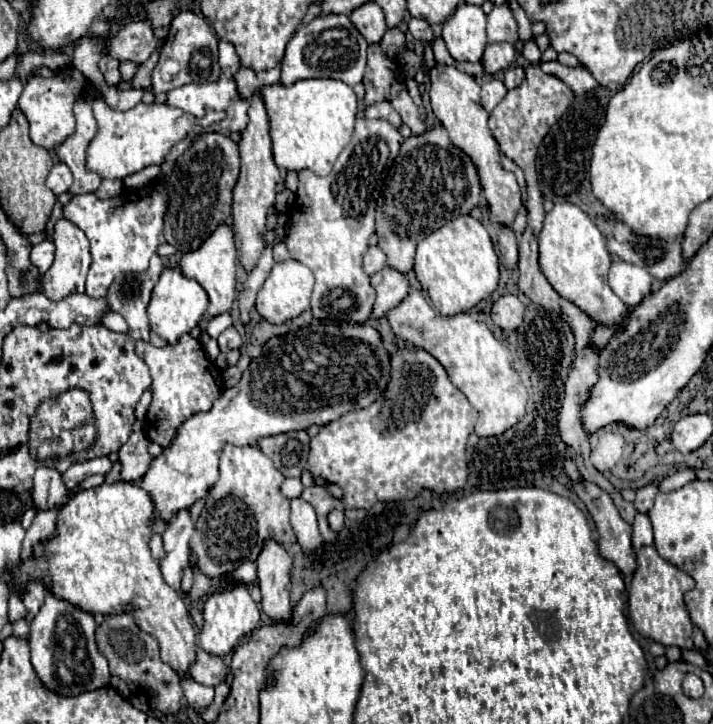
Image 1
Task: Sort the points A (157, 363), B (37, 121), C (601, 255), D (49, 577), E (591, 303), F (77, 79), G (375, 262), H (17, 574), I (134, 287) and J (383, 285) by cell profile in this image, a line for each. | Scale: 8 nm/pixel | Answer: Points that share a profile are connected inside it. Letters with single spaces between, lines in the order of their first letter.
A
B F
C E
D H
G
I
J

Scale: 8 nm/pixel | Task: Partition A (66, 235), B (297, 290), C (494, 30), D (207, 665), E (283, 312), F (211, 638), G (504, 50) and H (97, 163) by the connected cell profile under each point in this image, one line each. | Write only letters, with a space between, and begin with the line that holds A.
A
B E
C
D
F
G
H

